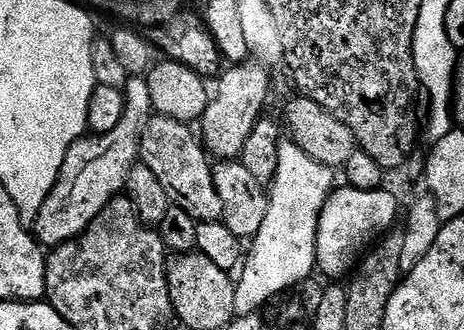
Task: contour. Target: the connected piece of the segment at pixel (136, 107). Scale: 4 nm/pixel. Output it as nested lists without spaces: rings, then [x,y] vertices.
[[[128,76],[123,88],[126,107],[117,127],[107,134],[78,139],[69,153],[65,153],[61,173],[33,224],[33,234],[44,248],[54,249],[60,243],[78,239],[93,217],[97,217],[97,213],[101,213],[101,209],[124,190],[130,170],[140,162],[140,137],[153,115],[149,85],[144,76]]]

